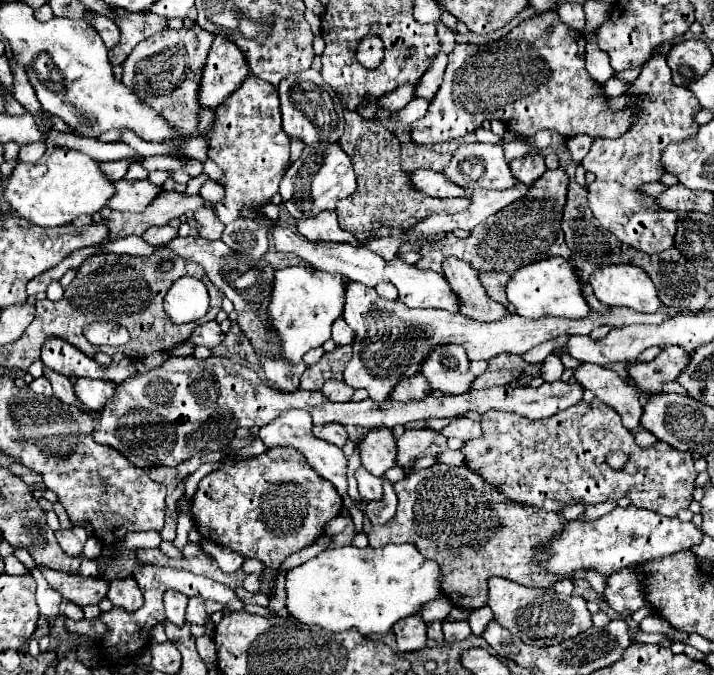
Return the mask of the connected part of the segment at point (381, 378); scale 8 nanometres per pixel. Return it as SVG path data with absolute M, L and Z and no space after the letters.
M358 282L348 284L346 306L342 318L354 330L352 358L344 372L344 382L352 388L364 388L372 400L388 400L392 390L404 380L420 372L426 356L442 344L458 344L466 350L468 360L490 360L498 354L524 354L532 346L558 338L562 334L590 334L598 326L622 328L630 324L658 324L666 318L672 318L680 312L686 312L684 306L660 306L654 314L644 314L628 308L608 308L606 314L592 312L586 318L538 318L528 320L518 314L508 314L498 322L478 322L464 314L448 314L446 310L418 310L408 308L400 300L386 300L378 296L374 288L368 288Z

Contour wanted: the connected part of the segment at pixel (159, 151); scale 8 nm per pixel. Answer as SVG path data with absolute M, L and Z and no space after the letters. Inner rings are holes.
M121 130L122 141L133 148L141 157L153 155L169 155L173 145L169 142L146 142L130 130Z

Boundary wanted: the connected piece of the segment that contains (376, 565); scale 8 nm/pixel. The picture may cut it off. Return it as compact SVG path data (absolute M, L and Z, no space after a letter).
M386 544L384 548L328 548L316 558L286 572L286 610L298 622L320 626L328 632L344 632L356 628L360 634L388 632L394 622L410 614L418 614L426 602L440 596L440 570L436 562L424 558L412 544Z

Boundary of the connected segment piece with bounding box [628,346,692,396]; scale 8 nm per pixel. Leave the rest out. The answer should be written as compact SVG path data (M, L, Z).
M668 346L652 362L638 362L636 360L636 362L628 364L628 376L634 380L634 386L636 386L636 390L640 394L654 396L654 394L662 392L662 384L674 382L686 370L686 366L690 362L690 356L692 356L692 352L688 352L688 350L680 348L680 346Z

